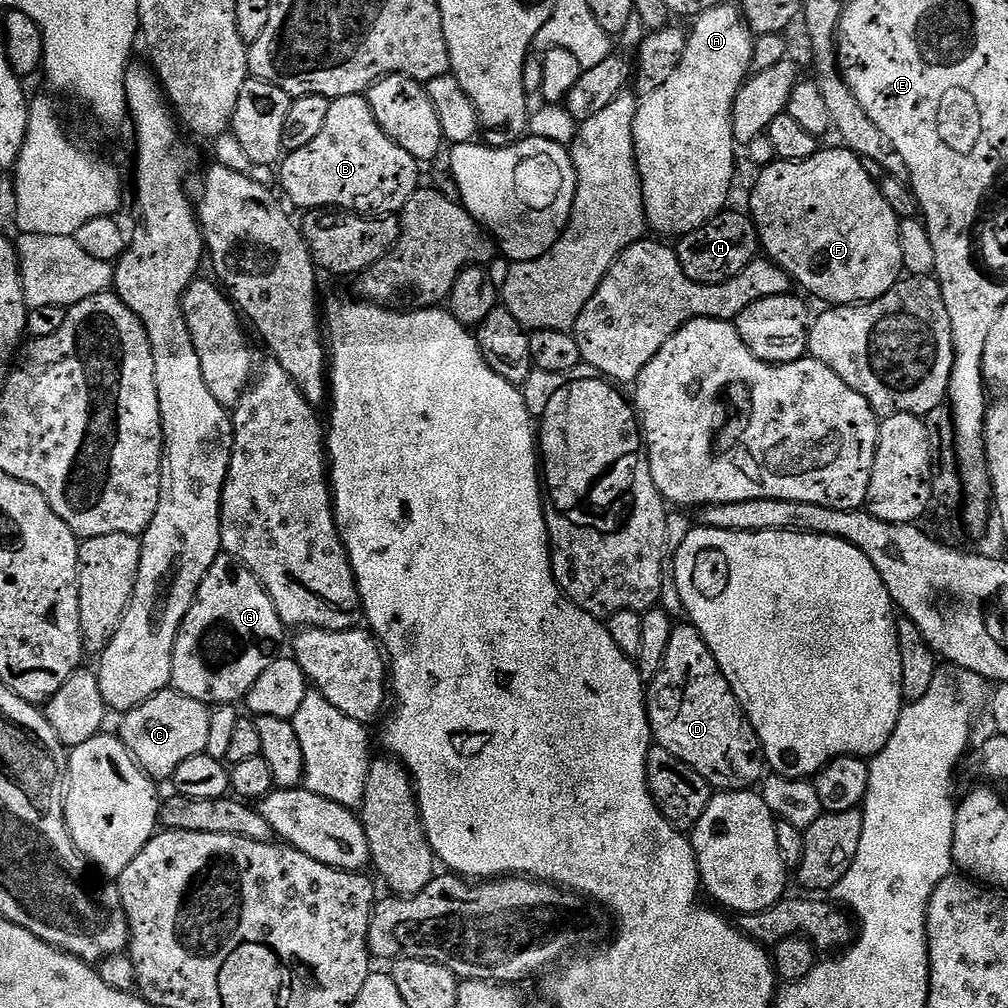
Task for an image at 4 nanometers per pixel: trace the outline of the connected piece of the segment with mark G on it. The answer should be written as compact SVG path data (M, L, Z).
M221 554L204 575L196 600L176 635L171 687L184 696L209 706L243 701L254 682L258 682L258 678L266 674L266 666L270 666L279 653L276 651L284 640L284 632L286 633L286 626L280 621L278 610L268 597L268 591L261 586L260 579L234 557Z

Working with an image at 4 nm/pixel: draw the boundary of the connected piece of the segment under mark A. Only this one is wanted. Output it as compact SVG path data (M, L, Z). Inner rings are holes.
M721 2L718 6L714 6L710 10L701 12L699 16L691 21L692 28L687 33L687 42L685 53L682 54L681 64L674 74L667 79L666 84L654 91L654 94L643 97L639 101L636 117L634 118L634 150L636 151L636 165L638 166L638 174L642 182L642 194L644 195L644 218L649 229L652 228L661 237L673 236L679 238L690 234L694 230L701 228L706 222L710 222L715 216L725 211L728 195L732 192L732 179L736 176L736 151L738 145L736 143L736 135L732 133L732 107L736 101L736 95L739 94L741 88L744 87L744 81L749 79L752 72L752 41L754 33L748 29L748 24L744 21L743 11L739 7L736 8L728 2Z

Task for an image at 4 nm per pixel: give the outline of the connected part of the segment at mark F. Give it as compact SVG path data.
M835 146L825 150L817 150L813 156L806 158L802 162L790 162L789 160L777 160L774 164L768 164L766 167L759 169L760 177L756 180L756 185L752 188L752 197L749 198L748 204L752 223L756 225L760 235L761 249L766 253L767 259L772 263L784 269L789 277L797 285L800 284L808 292L813 292L820 300L828 300L829 305L843 306L845 304L863 304L869 300L876 300L879 296L884 296L896 285L897 280L901 279L904 272L904 263L902 262L902 246L900 245L900 222L899 216L890 210L886 198L882 198L879 183L867 172L865 161L861 160L854 152L849 152L843 146Z

